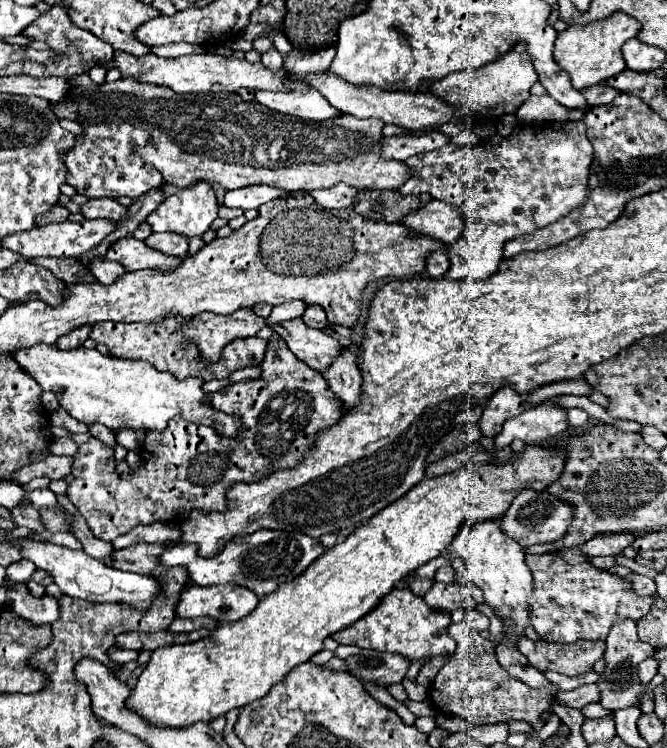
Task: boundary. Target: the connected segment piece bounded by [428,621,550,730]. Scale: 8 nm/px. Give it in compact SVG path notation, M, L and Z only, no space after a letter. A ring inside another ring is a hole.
M466 622L450 624L448 634L456 640L456 652L428 688L428 698L434 710L446 716L460 716L474 726L506 722L512 718L528 722L534 730L542 730L544 722L540 718L550 708L550 692L538 692L512 678L498 664L492 642L481 636L478 630L472 630Z

